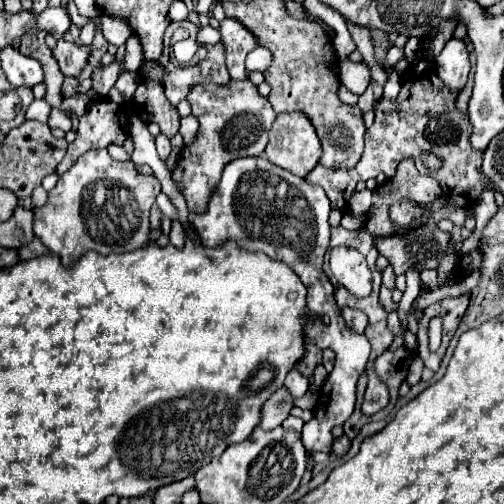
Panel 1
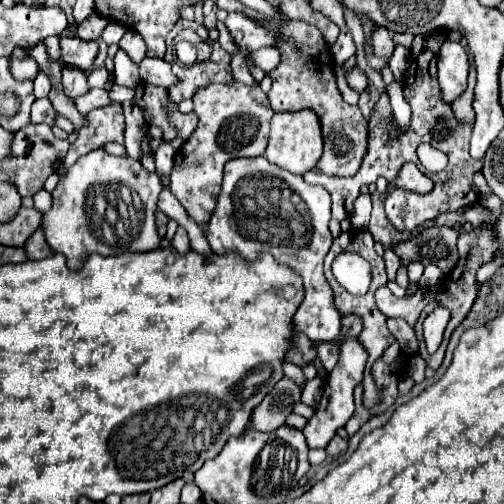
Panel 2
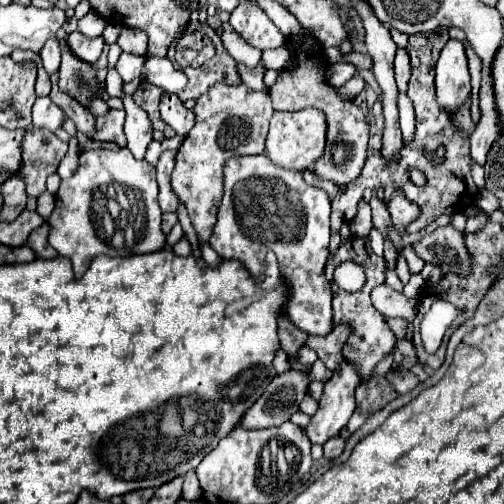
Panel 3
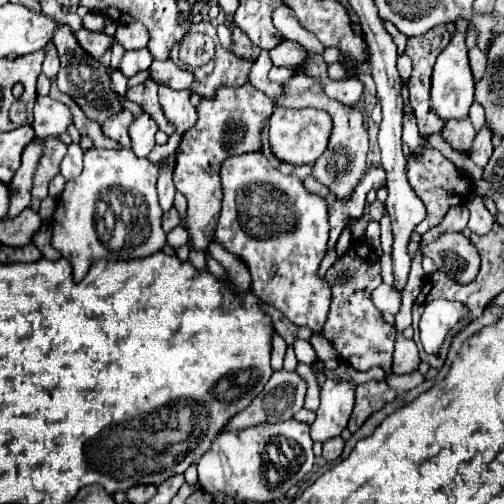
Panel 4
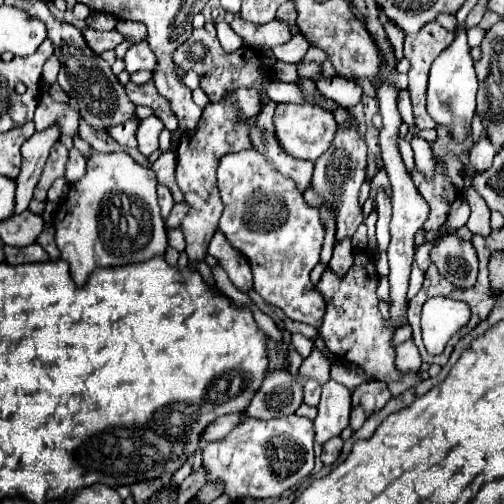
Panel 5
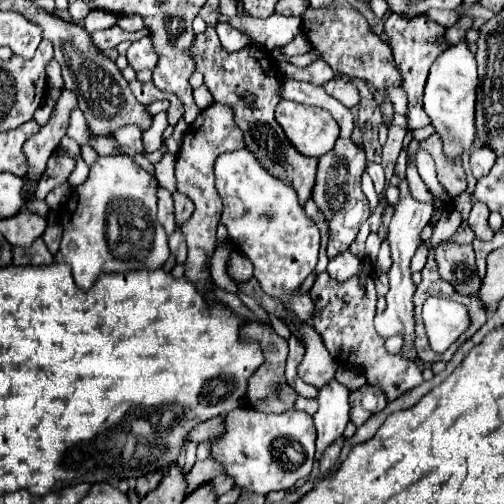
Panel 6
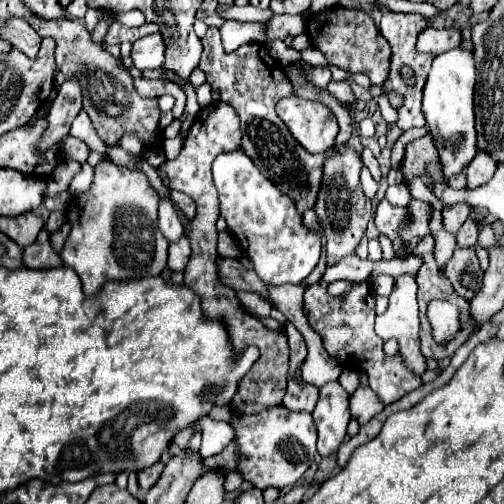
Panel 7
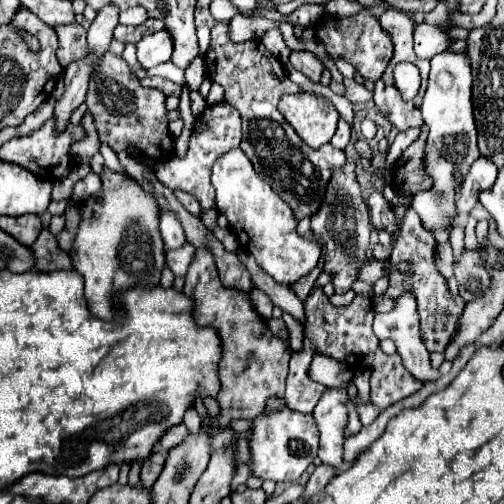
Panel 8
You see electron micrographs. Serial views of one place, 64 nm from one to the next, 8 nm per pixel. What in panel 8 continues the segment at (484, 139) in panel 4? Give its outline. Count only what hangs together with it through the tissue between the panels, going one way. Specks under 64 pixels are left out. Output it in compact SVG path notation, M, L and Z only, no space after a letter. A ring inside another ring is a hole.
M478 158L472 164L472 168L470 168L470 172L468 172L466 180L462 182L462 188L456 196L456 210L470 212L476 206L480 192L492 188L492 184L496 182L496 176L498 176L496 164L492 164L492 160Z

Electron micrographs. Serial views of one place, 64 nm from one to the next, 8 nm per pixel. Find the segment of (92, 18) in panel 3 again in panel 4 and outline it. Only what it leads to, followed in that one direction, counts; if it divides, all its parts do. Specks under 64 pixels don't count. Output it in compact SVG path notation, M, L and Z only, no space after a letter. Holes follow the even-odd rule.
M88 12L88 14L82 18L82 24L84 24L84 28L88 28L88 30L102 30L102 28L104 28L104 18L102 18L100 14L96 14L96 12Z

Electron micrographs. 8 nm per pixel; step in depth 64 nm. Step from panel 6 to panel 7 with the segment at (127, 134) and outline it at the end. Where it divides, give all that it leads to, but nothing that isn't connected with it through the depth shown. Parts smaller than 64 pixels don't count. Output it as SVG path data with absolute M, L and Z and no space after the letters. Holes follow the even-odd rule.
M124 136L124 138L120 140L120 146L122 146L128 154L132 154L132 156L140 156L140 154L142 154L142 144L140 144L140 140L136 140L136 136Z

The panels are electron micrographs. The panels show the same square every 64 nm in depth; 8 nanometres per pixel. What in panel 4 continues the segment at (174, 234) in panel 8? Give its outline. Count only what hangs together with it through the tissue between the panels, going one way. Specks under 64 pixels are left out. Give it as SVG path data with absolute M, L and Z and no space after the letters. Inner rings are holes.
M162 170L158 178L158 200L164 212L172 208L174 202L174 184L172 184L172 170Z

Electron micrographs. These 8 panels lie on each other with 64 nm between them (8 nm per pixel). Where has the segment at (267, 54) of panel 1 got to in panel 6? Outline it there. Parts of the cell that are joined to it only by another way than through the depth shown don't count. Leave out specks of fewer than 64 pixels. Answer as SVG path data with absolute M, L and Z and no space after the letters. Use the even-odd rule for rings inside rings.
M300 34L298 38L294 38L286 46L282 46L282 52L286 56L294 56L294 54L306 54L306 52L310 52L310 48L312 48L312 44L308 44L308 38L304 34Z

